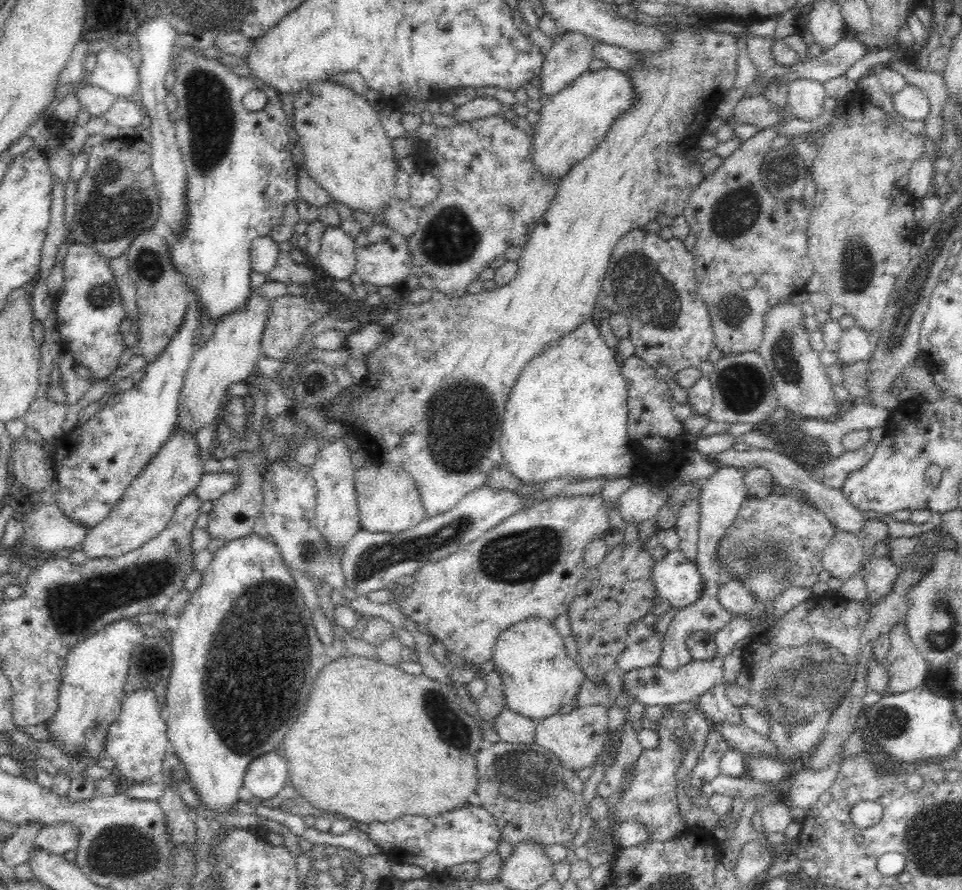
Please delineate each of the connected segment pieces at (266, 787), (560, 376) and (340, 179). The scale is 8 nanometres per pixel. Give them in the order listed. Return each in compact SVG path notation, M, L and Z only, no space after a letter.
M274 751L252 761L243 782L256 798L268 800L277 797L288 780L287 762Z
M588 319L576 330L544 347L516 378L506 404L504 432L499 443L503 465L522 484L544 484L567 474L573 477L572 481L631 476L637 459L627 432L627 392L626 379L615 351L602 339L599 323Z
M331 80L312 82L308 88L294 95L295 141L302 148L304 167L310 177L324 188L332 200L348 205L352 210L360 209L376 216L395 196L396 163L392 140L385 133L385 128L372 105L354 90L335 84Z

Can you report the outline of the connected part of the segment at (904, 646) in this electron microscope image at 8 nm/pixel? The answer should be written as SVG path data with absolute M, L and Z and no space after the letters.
M898 622L889 630L888 636L891 647L884 662L889 672L886 692L900 694L925 686L928 667L925 658L913 645L905 623Z

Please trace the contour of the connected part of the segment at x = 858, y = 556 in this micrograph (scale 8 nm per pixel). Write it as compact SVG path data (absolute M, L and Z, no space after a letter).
M836 530L822 555L826 576L843 582L859 573L863 560L863 544L856 533Z

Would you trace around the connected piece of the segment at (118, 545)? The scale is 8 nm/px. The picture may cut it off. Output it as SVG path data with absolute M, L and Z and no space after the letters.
M176 426L169 442L164 444L143 472L131 481L131 486L128 486L117 506L100 524L88 530L81 544L81 551L88 558L117 558L160 534L170 522L182 498L193 494L194 488L205 474L200 452L196 435L192 437Z

